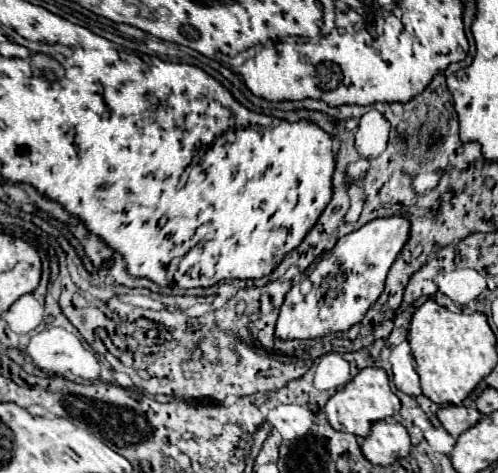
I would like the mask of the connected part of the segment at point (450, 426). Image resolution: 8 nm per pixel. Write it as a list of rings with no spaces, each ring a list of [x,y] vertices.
[[[448,406],[448,408],[442,408],[442,410],[438,412],[438,418],[440,418],[440,422],[444,424],[444,428],[446,428],[454,438],[458,438],[464,430],[472,428],[474,424],[478,424],[478,420],[482,418],[482,414],[480,414],[476,408]]]

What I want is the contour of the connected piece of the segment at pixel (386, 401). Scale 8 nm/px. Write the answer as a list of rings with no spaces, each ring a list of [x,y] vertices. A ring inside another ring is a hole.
[[[364,368],[344,388],[340,388],[326,404],[326,418],[334,430],[350,432],[356,436],[368,436],[374,422],[394,416],[401,408],[401,402],[390,390],[388,374],[382,368]]]

